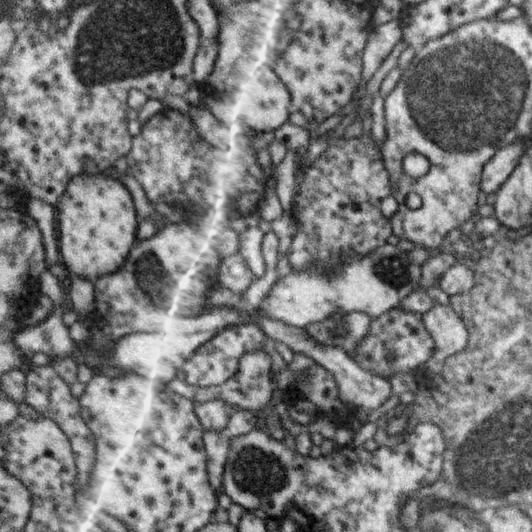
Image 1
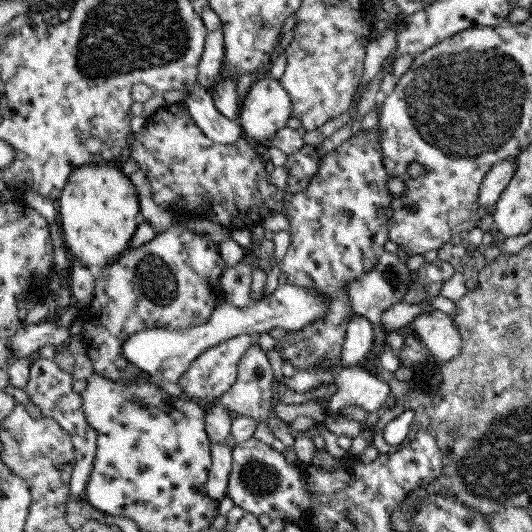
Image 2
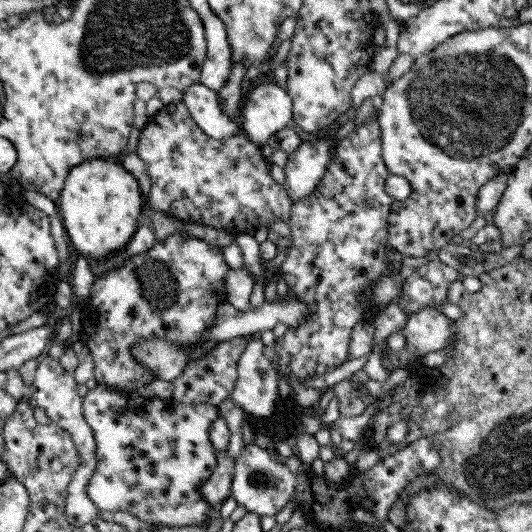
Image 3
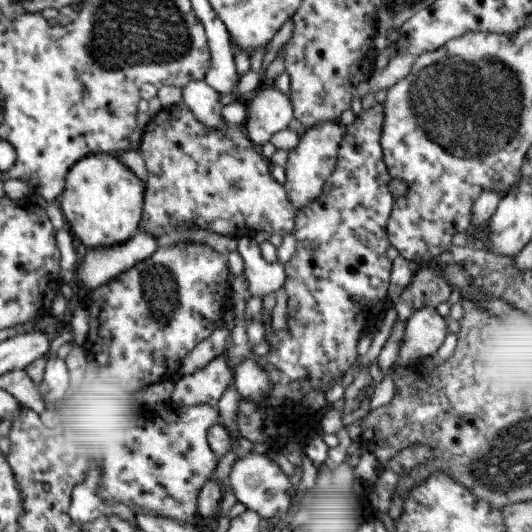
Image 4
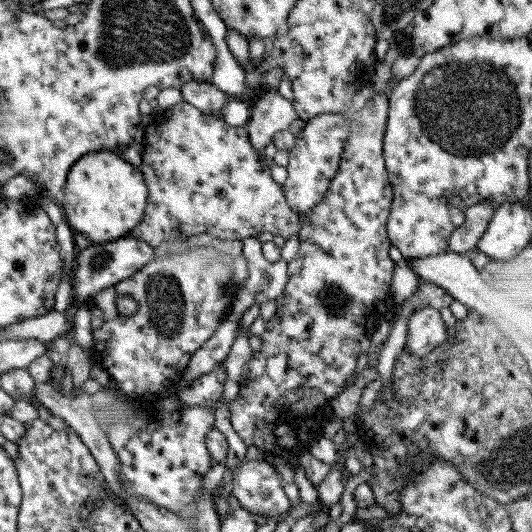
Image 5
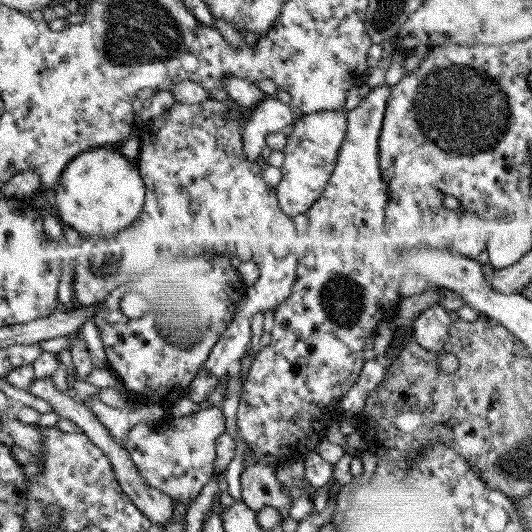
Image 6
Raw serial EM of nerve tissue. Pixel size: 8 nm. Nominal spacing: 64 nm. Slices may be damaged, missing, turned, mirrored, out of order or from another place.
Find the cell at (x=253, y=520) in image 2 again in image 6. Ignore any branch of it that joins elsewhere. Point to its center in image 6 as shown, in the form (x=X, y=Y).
(x=240, y=524)

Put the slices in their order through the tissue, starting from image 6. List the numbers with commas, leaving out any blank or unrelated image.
6, 5, 4, 3, 2, 1

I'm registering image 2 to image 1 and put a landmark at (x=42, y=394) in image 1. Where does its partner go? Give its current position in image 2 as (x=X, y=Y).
(x=44, y=389)

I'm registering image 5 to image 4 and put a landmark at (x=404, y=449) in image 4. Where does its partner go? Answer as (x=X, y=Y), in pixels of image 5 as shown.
(x=404, y=449)

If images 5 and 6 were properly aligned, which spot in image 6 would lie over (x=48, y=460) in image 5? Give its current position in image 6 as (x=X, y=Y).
(x=54, y=460)

